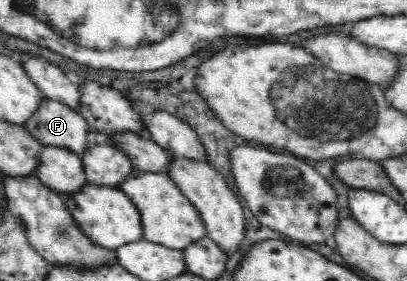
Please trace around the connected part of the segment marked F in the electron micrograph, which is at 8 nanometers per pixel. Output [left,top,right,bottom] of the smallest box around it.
[25,98,101,156]

